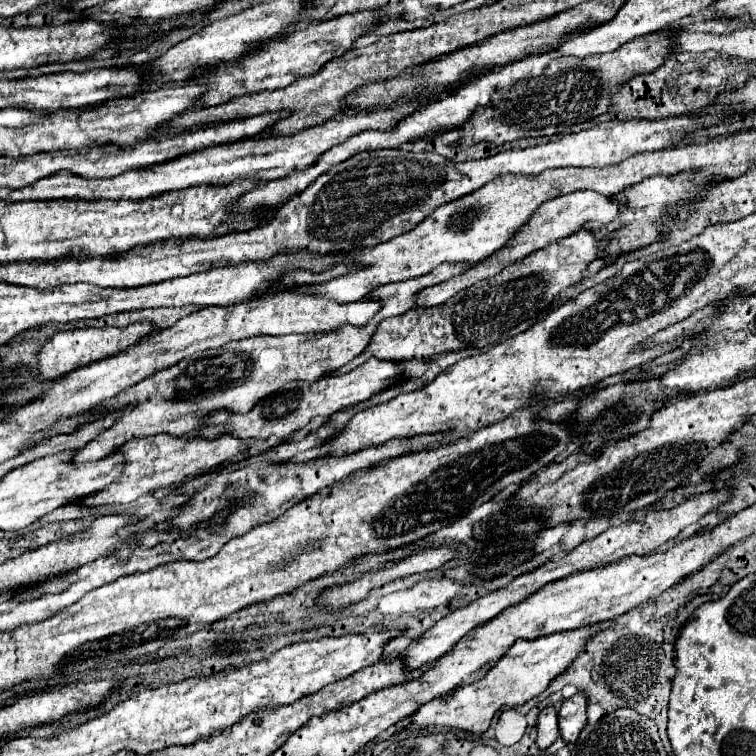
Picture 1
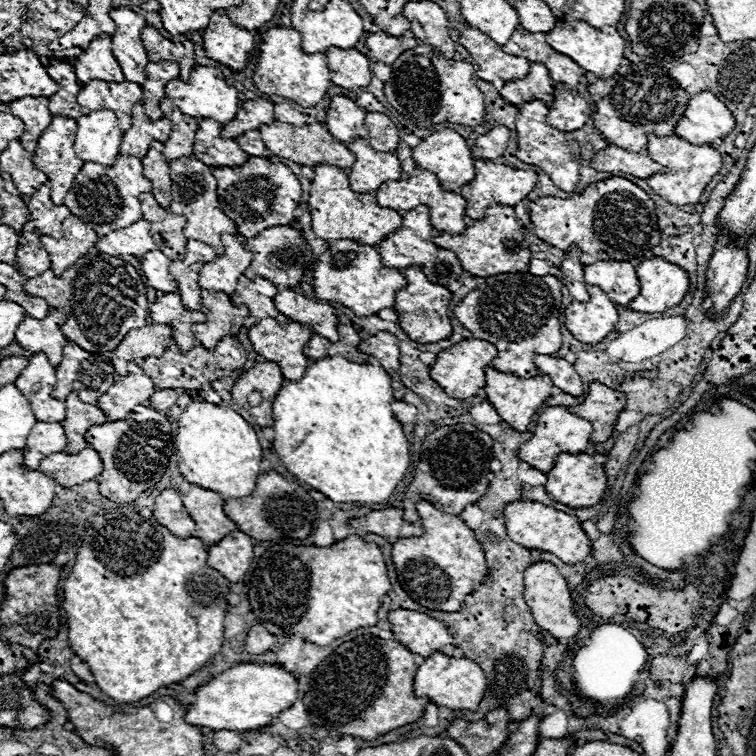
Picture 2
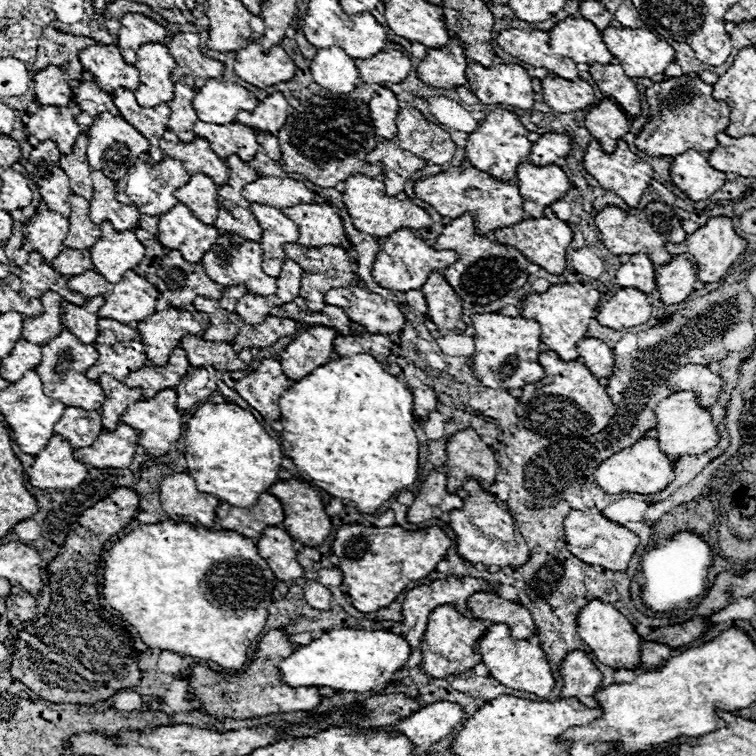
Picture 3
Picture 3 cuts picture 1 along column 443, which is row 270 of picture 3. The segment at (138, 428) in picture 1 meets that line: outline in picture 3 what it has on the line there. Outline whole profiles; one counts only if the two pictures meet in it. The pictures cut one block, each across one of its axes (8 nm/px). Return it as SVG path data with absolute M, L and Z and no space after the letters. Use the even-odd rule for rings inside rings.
M250 204L250 208L258 224L262 226L260 246L264 248L264 272L268 272L268 276L278 278L282 272L282 264L286 260L282 244L296 242L300 230L276 208L268 208L264 204Z

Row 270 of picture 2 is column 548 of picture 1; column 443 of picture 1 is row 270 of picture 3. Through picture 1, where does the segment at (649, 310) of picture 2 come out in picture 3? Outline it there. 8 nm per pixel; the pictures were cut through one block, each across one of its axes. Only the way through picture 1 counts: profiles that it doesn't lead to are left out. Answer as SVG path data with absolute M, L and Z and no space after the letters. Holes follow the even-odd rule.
M718 216L718 218L712 218L708 220L704 226L700 226L696 232L688 234L686 240L682 244L666 244L666 250L670 254L682 254L682 252L688 252L688 254L694 254L694 260L696 260L696 272L698 272L698 280L710 284L710 282L718 282L724 278L726 270L734 264L734 260L746 250L746 240L740 238L736 232L734 232L734 226L732 226L732 220L726 218L726 216Z

